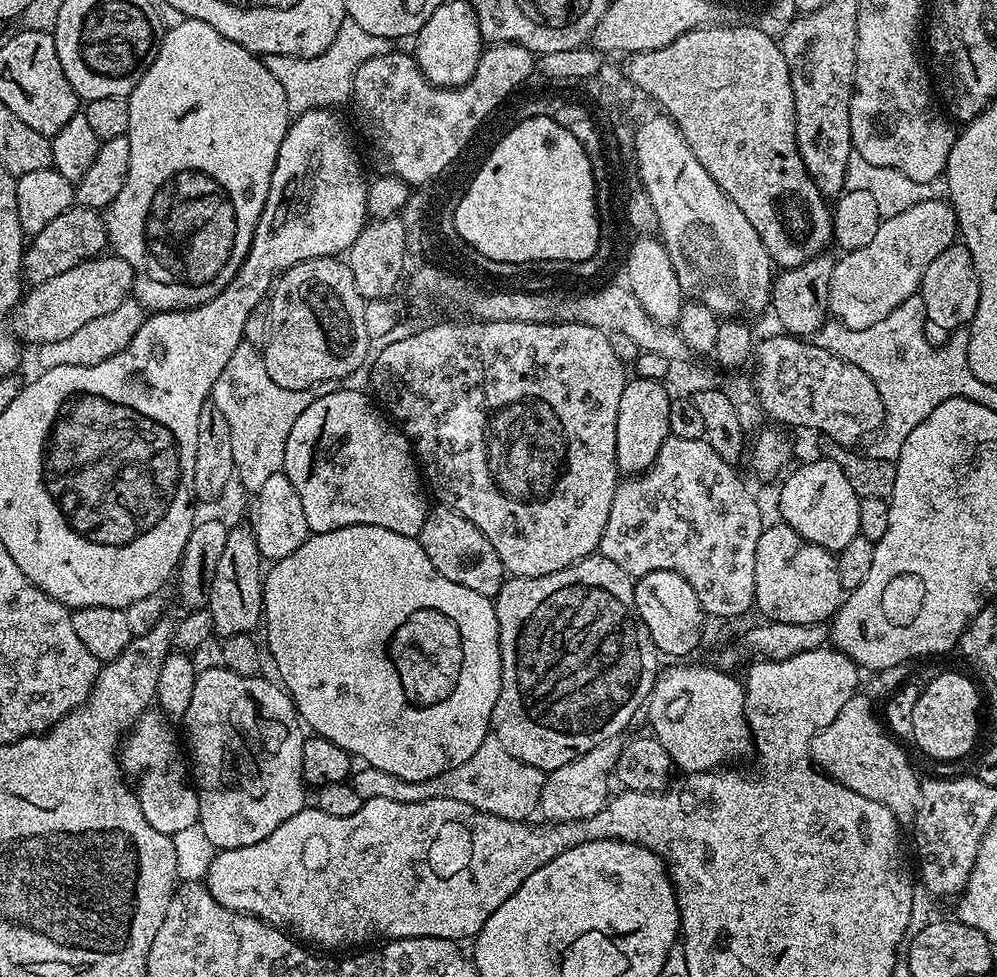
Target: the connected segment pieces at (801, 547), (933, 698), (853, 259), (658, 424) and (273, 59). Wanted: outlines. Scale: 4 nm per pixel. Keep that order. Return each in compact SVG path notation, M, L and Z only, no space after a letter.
M783 522L765 527L754 554L755 607L765 621L823 624L831 621L842 603L836 557L814 542L806 542Z
M942 670L920 690L914 706L913 745L917 744L932 760L960 760L976 744L980 732L980 692L968 676Z
M944 198L920 202L910 206L910 210L902 210L902 214L881 219L878 234L874 234L868 245L853 252L844 252L837 259L834 274L830 274L829 313L850 330L866 330L882 322L882 318L886 318L895 308L902 306L906 298L919 293L922 274L926 274L930 262L934 262L934 258L942 254L942 250L957 243L957 240L956 214L951 204Z
M632 378L625 383L618 402L618 434L616 435L616 467L624 474L639 474L651 466L662 442L670 435L670 402L673 397L659 380Z
M345 19L334 38L334 42L320 56L302 58L286 54L270 54L263 57L266 70L278 78L282 90L286 90L289 113L299 114L315 108L335 109L335 104L347 105L352 98L354 74L358 74L358 66L378 54L386 54L390 50L390 41L378 34L369 34L362 30L358 22Z

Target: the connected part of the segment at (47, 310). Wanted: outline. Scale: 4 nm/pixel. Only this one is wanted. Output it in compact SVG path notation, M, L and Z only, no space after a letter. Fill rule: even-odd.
M101 254L92 260L83 260L74 270L57 274L23 293L14 313L14 331L25 345L62 342L86 326L86 322L94 322L94 318L102 318L102 314L125 307L127 300L124 299L133 295L135 282L136 272L130 262L118 255Z

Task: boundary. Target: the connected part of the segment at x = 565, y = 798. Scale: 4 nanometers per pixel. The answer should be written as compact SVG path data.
M619 739L598 742L598 746L594 746L594 750L586 750L586 754L574 758L574 762L566 762L566 766L558 766L558 770L547 773L542 786L542 794L540 795L539 815L544 815L543 819L545 821L561 824L562 822L585 820L594 814L598 814L598 810L602 810L602 806L607 804L610 799L608 779L610 781L613 779L621 747L622 744Z

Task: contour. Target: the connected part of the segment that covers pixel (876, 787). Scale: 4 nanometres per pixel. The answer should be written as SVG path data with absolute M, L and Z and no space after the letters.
M867 695L852 696L850 702L842 706L838 718L825 724L812 737L812 762L836 783L854 790L854 794L882 802L882 806L893 812L897 820L911 821L920 797L921 777L916 776L907 754L900 749L903 747L889 735L877 713L876 716L872 713L872 708L873 701Z

